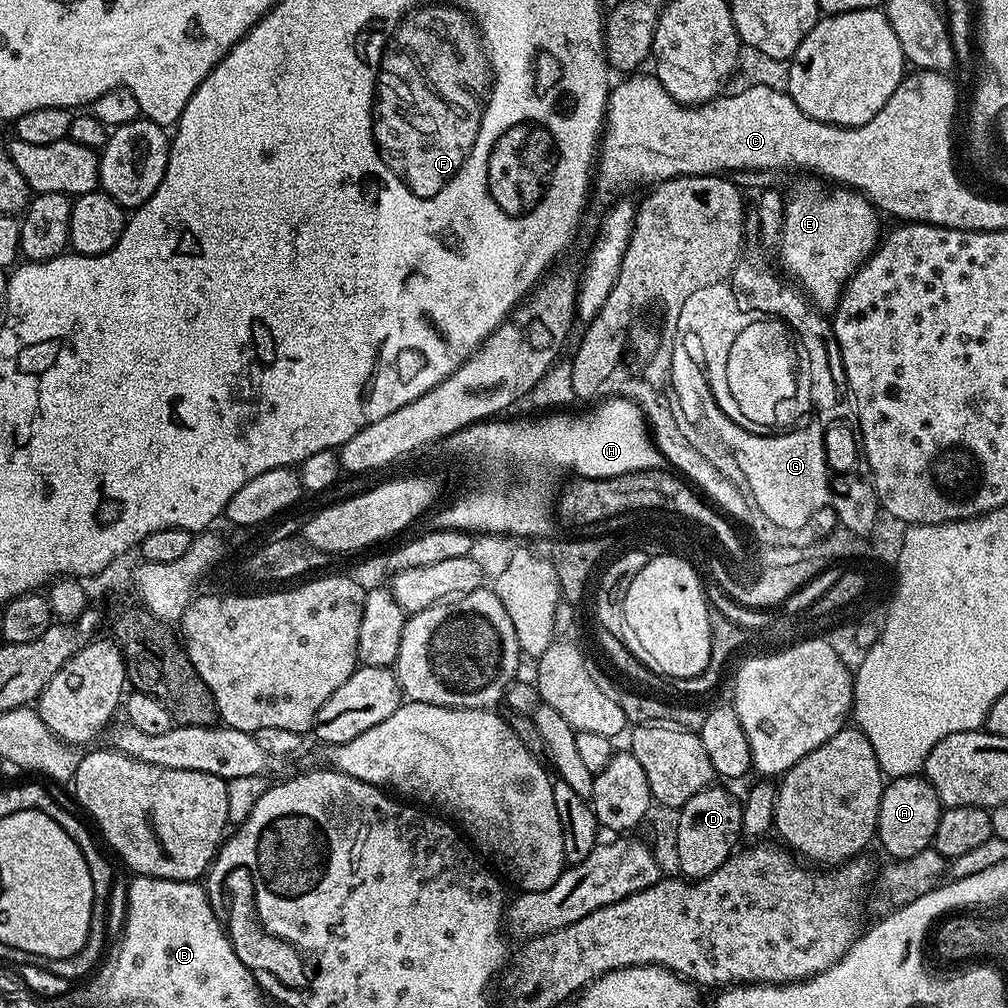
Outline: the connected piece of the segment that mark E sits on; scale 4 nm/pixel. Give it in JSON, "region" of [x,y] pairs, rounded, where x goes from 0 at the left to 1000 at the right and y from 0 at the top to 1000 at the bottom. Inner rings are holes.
{"region":[[[798,183],[781,195],[772,247],[779,268],[803,298],[813,308],[825,308],[837,290],[841,275],[856,264],[873,241],[875,214],[854,190],[836,185],[820,190],[818,184],[813,183]]]}

